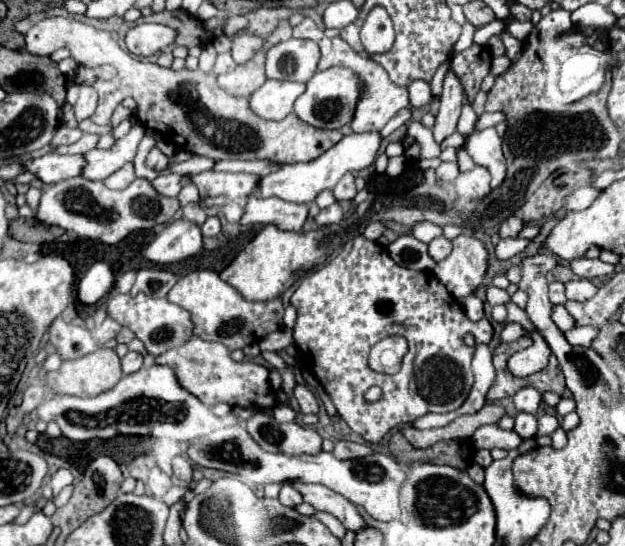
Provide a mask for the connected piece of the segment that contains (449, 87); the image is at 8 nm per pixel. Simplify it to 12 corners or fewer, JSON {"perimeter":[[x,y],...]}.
{"perimeter":[[448,72],[434,124],[438,144],[456,132],[464,90]]}

